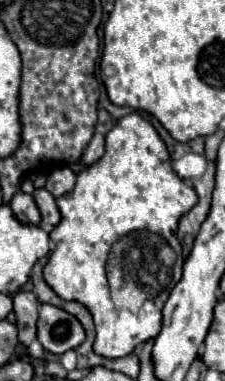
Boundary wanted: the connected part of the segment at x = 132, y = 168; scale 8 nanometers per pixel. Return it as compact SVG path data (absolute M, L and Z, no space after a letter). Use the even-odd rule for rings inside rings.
M135 112L123 116L107 132L105 154L99 162L77 174L73 192L57 200L61 222L49 234L55 250L43 268L43 278L59 298L75 300L91 312L97 330L93 344L95 354L103 358L123 358L139 344L157 338L161 330L163 302L171 288L179 282L183 268L181 244L176 235L179 218L195 204L195 190L173 172L171 156L157 130ZM137 230L149 230L159 236L141 236ZM115 244L141 246L143 250L139 276L145 276L143 280L151 288L151 306L139 310L137 314L129 310L115 310L109 294L105 264L109 250ZM165 288L169 288L169 292L163 292Z

